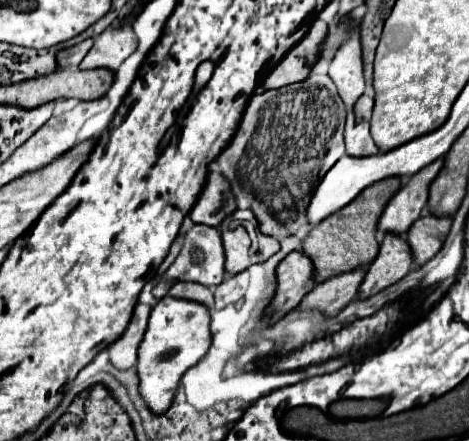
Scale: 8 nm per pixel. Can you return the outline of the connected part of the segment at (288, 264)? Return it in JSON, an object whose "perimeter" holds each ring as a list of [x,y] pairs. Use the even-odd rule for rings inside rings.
{"perimeter":[[[291,251],[279,265],[277,265],[277,295],[275,295],[275,313],[267,313],[273,321],[279,313],[287,313],[295,309],[301,299],[315,287],[315,273],[313,263],[303,251]]]}

